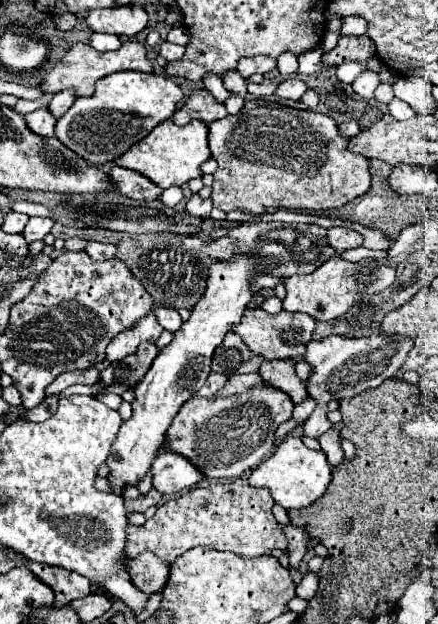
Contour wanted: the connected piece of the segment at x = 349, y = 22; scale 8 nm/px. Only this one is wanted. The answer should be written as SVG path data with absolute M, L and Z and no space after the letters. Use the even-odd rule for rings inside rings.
M346 17L342 21L342 27L340 27L340 37L344 37L344 35L364 35L366 29L368 29L366 19L362 19L362 17Z

